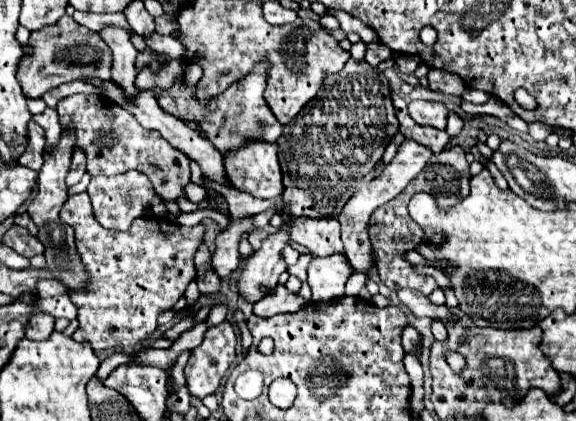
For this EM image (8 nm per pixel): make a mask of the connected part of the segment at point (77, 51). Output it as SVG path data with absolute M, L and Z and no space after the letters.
M62 16L58 20L58 24L30 32L26 46L32 48L32 52L28 56L24 56L24 60L20 60L16 78L20 80L20 86L24 88L24 96L28 96L28 98L42 98L46 92L50 92L52 88L56 88L64 82L82 80L88 76L98 76L100 80L110 80L110 62L102 56L102 50L98 50L96 42L90 44L90 30L76 24L70 16Z

